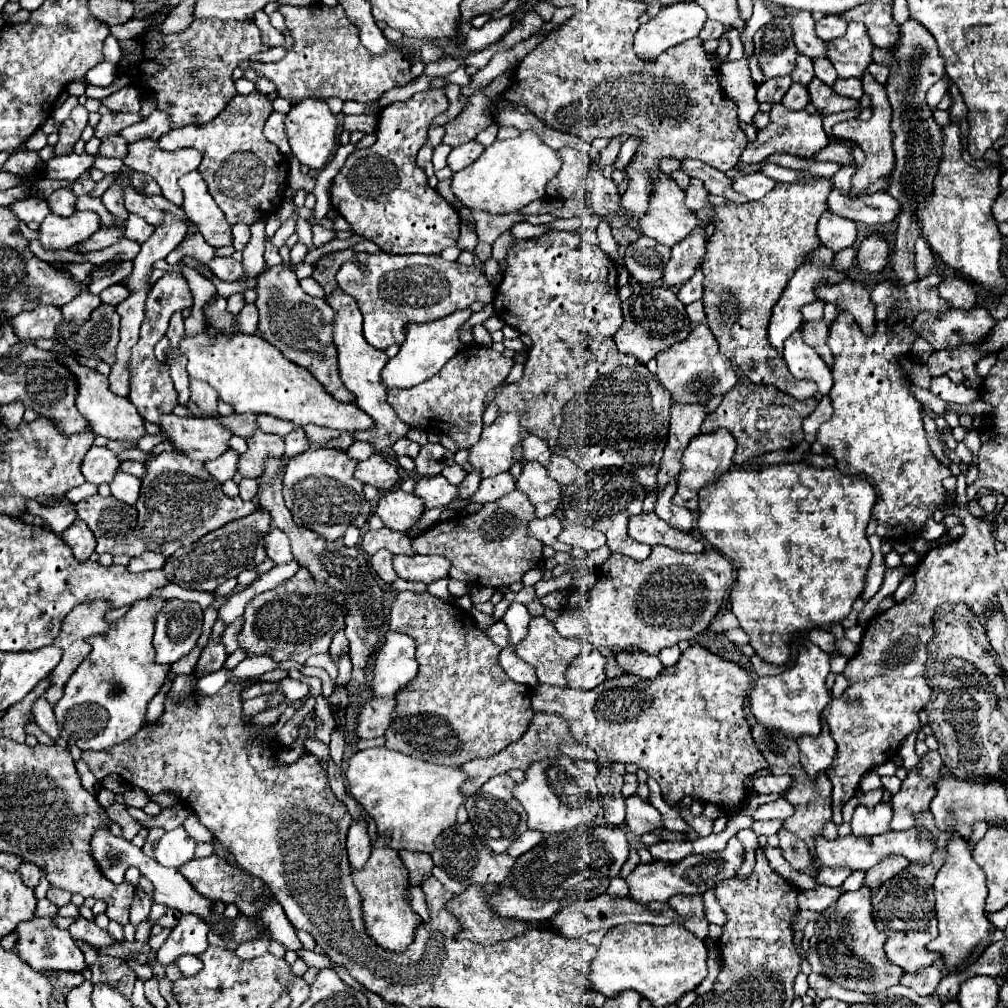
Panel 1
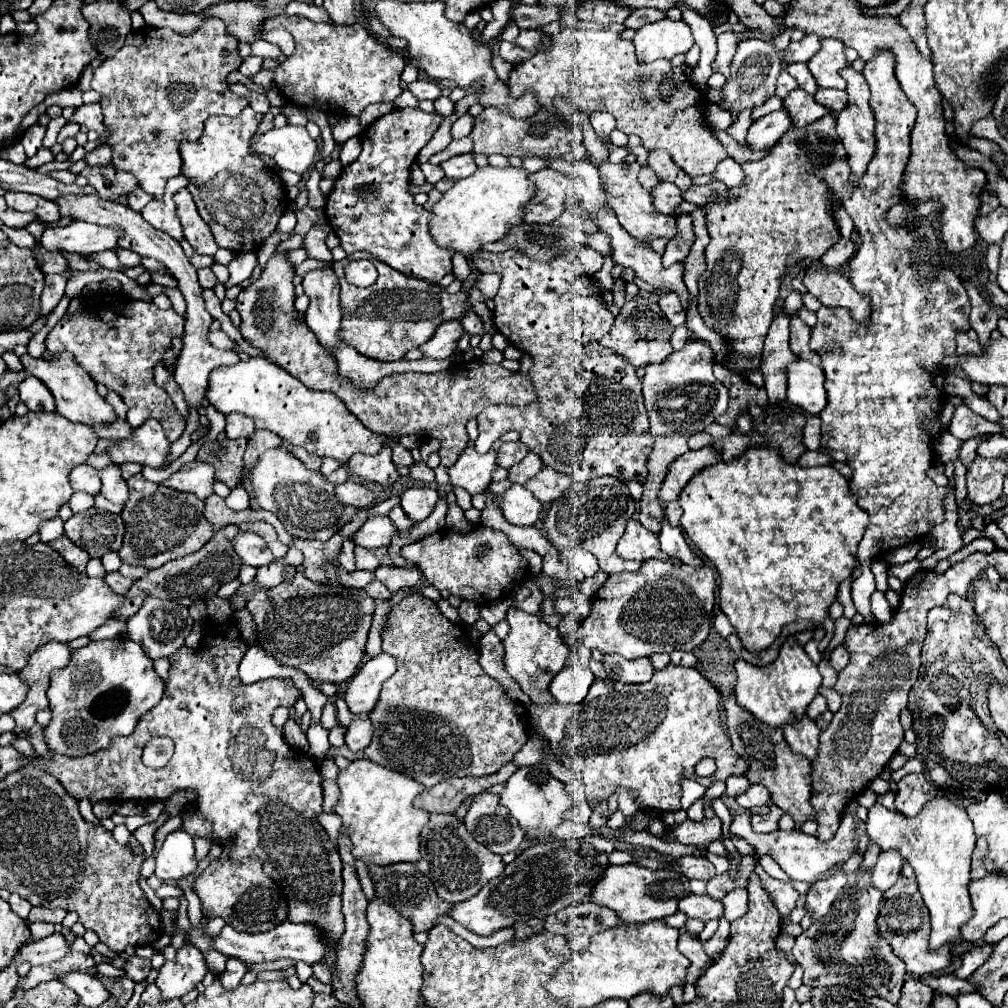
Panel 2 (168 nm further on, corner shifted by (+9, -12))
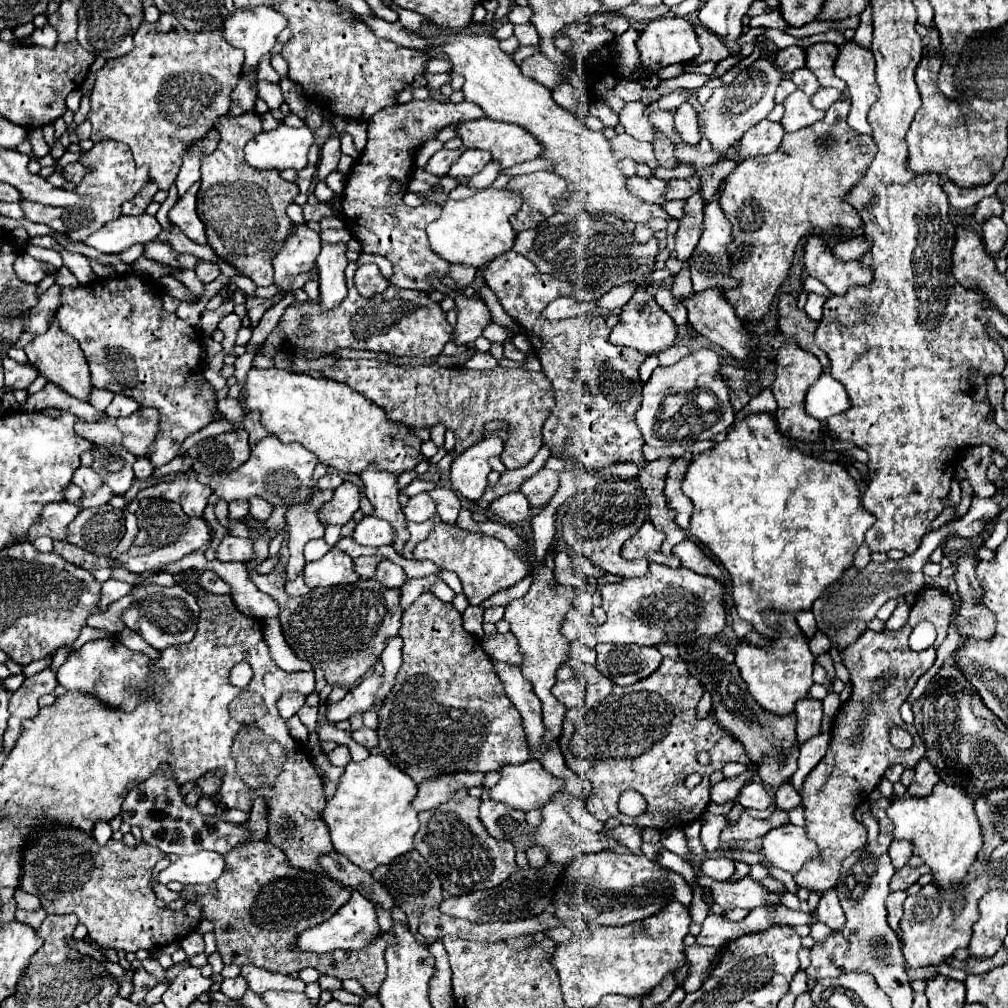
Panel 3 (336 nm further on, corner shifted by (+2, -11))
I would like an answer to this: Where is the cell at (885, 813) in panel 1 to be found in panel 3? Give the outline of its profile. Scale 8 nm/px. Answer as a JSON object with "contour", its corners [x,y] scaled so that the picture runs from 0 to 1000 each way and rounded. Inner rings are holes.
{"contour":[[[933,775],[921,791],[901,791],[897,795],[887,795],[881,801],[881,811],[887,814],[887,832],[907,834],[907,848],[913,848],[925,862],[927,876],[931,876],[935,884],[948,884],[954,888],[952,874],[974,842],[966,795],[956,787],[956,783]]]}

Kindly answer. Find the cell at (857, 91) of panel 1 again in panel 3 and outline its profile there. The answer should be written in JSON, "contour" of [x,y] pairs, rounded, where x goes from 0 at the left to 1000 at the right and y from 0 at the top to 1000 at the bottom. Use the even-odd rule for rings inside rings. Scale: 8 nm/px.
{"contour":[[[813,86],[812,90],[810,90],[810,94],[804,98],[804,102],[810,106],[810,108],[815,108],[815,110],[819,110],[831,96],[835,94],[835,90],[829,90],[829,88],[817,88],[817,86]]]}

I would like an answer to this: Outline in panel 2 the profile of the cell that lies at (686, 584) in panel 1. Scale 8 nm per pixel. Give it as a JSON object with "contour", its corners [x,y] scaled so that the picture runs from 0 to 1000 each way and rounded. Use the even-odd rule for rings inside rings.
{"contour":[[[640,556],[632,567],[606,569],[588,591],[586,609],[564,631],[570,635],[576,635],[584,645],[592,643],[600,649],[616,649],[622,655],[628,655],[634,651],[668,647],[668,645],[686,647],[705,627],[709,589],[711,589],[711,569],[701,560],[689,563],[680,560],[670,562],[666,558],[656,558],[656,556]]]}

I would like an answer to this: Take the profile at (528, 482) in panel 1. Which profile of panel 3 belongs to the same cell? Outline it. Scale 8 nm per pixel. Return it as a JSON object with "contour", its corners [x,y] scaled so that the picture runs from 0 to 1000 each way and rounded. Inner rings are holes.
{"contour":[[[508,487],[498,491],[498,495],[492,495],[484,507],[496,515],[500,515],[502,519],[516,519],[520,515],[524,515],[528,503],[522,497],[522,493],[516,487]]]}

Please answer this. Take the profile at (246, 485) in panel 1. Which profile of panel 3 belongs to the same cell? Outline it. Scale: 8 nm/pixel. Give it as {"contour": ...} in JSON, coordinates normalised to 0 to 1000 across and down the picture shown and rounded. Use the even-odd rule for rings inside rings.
{"contour":[[[250,493],[250,495],[248,495],[248,511],[252,511],[252,513],[258,515],[258,517],[266,517],[270,505],[272,505],[272,503],[270,503],[266,497],[258,495],[258,493]]]}

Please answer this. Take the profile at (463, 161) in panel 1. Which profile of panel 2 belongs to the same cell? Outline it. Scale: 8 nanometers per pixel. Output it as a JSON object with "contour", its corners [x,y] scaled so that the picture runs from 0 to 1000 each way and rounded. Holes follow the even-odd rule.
{"contour":[[[457,153],[457,155],[449,155],[445,159],[441,159],[438,163],[438,167],[441,169],[441,175],[447,179],[457,179],[467,175],[473,169],[473,163],[469,159],[467,153]]]}

